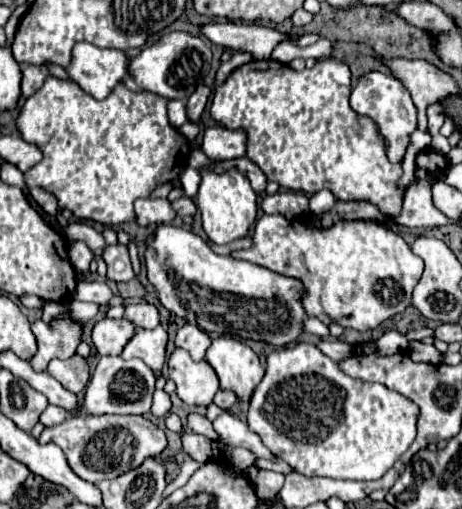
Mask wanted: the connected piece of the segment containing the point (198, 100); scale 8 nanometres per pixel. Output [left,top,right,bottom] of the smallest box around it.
[187,85,211,123]

